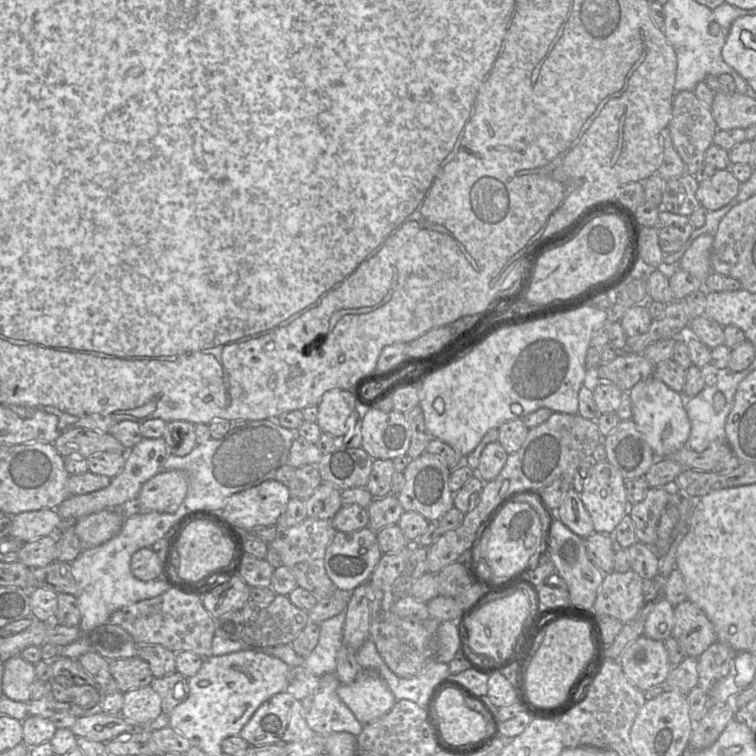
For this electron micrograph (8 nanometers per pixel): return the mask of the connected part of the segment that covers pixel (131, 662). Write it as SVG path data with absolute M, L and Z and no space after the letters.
M138 656L110 660L109 668L118 691L122 693L149 686L154 680L149 664Z

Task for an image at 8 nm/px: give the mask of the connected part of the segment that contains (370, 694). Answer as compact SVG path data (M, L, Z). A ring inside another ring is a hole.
M362 670L352 683L340 684L337 694L362 725L383 717L396 702L387 684L373 671Z

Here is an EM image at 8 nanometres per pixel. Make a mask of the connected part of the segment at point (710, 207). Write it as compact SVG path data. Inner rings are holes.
M729 168L717 169L713 176L699 183L696 196L708 211L718 210L738 194L741 184Z

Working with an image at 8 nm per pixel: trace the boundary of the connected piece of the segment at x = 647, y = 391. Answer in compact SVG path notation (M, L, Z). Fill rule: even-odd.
M651 376L638 382L630 391L633 422L636 424L652 449L656 458L665 458L673 452L687 446L691 432L691 423L685 410L686 398L677 393L661 380Z

